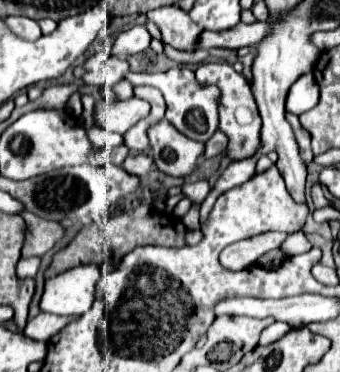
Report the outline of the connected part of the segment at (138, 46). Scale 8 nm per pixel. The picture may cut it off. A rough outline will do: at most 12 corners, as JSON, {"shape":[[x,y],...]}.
{"shape":[[144,24],[118,34],[114,56],[148,50],[152,34]]}

